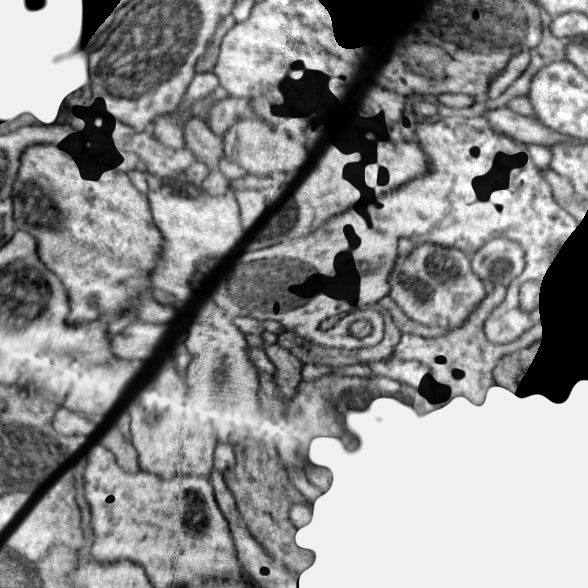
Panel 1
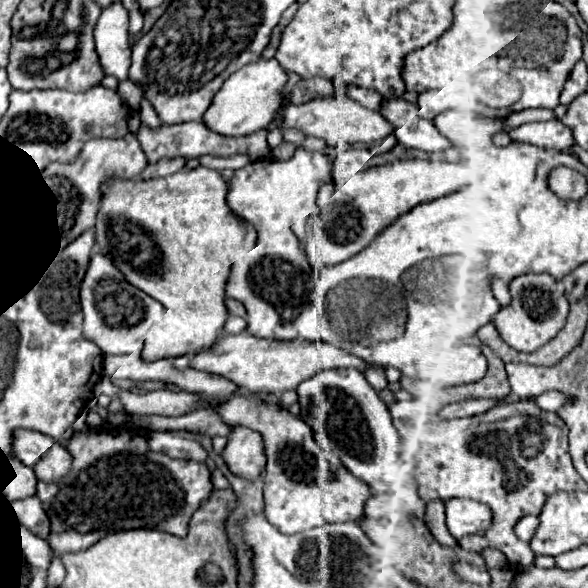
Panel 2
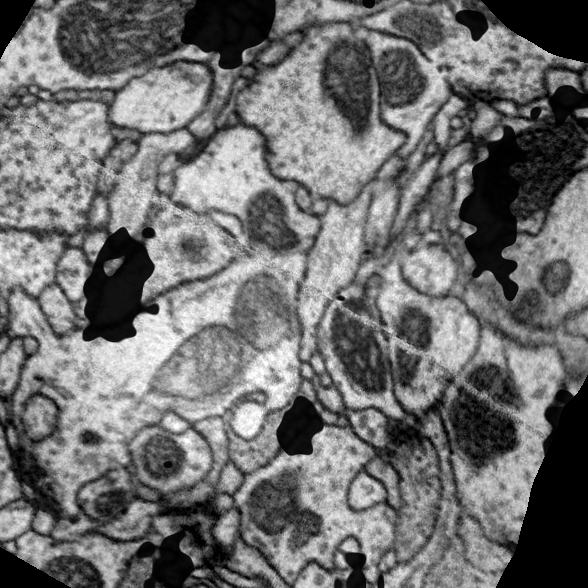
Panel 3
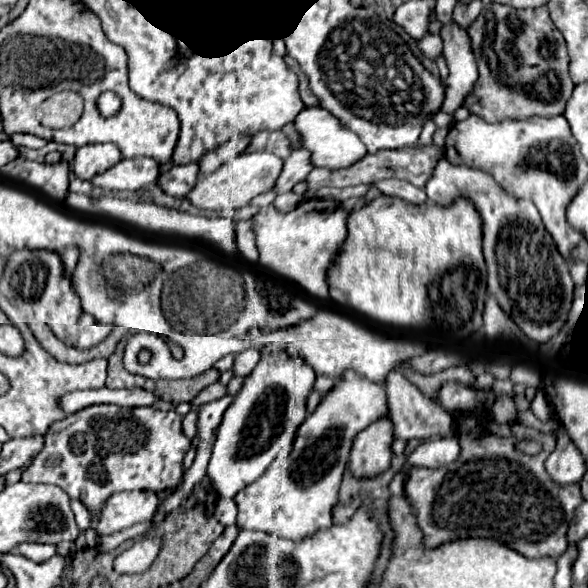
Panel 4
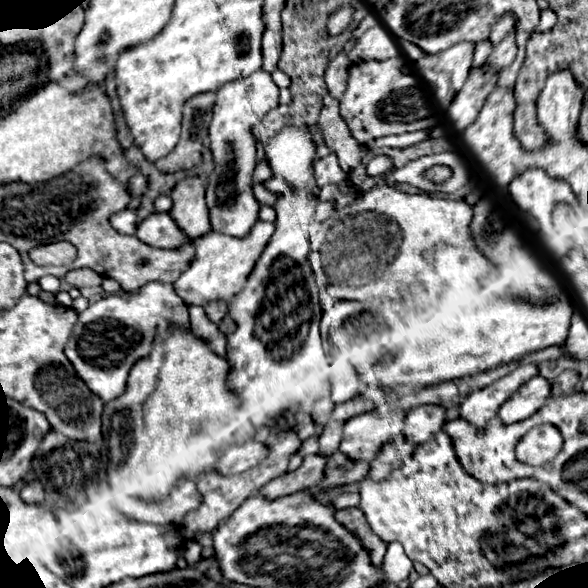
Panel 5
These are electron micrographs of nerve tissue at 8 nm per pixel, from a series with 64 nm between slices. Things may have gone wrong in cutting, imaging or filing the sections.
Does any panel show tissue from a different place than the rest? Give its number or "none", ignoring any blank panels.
none

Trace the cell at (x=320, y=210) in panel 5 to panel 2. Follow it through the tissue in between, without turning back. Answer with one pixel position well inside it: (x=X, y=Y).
(x=376, y=378)

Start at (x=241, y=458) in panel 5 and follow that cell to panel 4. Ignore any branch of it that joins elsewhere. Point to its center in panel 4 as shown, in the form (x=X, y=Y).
(x=392, y=188)

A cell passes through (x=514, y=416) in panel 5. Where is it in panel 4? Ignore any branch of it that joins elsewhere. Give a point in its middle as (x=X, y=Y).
(x=90, y=160)

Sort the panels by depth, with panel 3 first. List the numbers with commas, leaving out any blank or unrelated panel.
3, 2, 4, 1, 5

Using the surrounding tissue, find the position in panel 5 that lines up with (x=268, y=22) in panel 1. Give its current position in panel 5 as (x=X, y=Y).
(x=418, y=538)

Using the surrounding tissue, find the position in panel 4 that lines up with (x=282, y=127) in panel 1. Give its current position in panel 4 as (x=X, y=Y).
(x=230, y=159)

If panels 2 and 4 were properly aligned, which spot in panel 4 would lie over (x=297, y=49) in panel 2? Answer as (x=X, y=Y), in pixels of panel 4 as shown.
(x=278, y=101)

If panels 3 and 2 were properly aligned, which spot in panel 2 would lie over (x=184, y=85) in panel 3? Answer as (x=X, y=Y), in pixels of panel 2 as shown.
(x=227, y=112)

